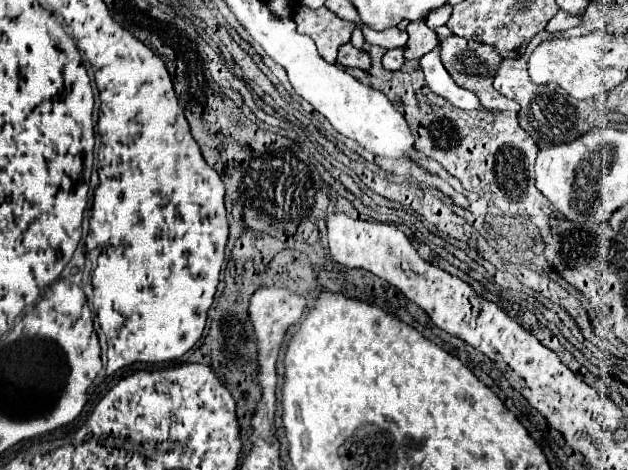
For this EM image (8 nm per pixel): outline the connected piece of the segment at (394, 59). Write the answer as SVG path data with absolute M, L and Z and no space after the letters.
M393 48L393 50L387 50L387 54L383 56L383 66L387 70L399 70L403 66L405 58L403 58L403 48Z

